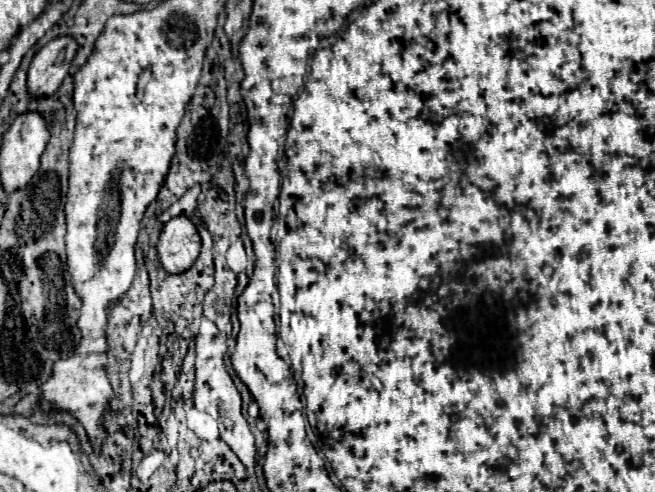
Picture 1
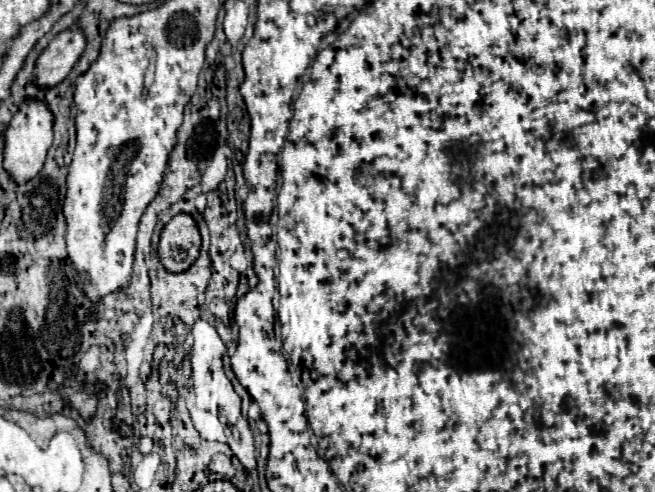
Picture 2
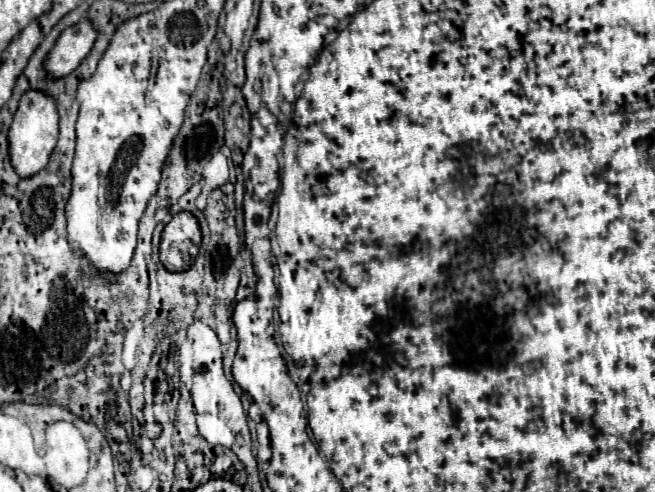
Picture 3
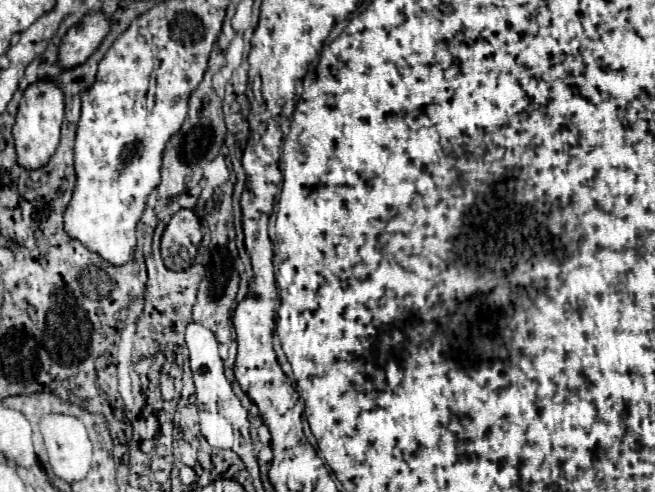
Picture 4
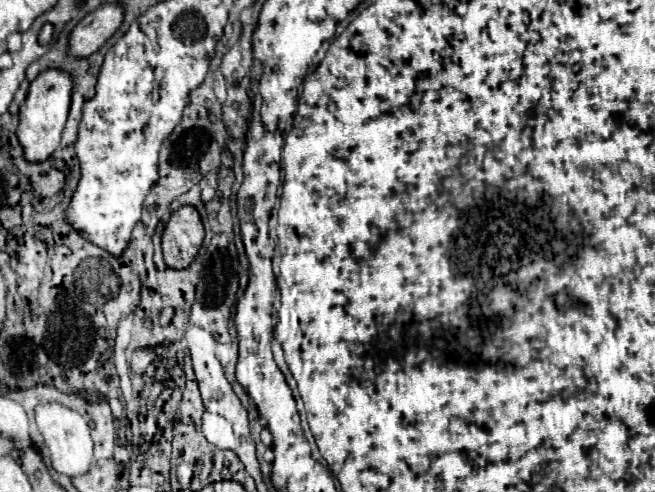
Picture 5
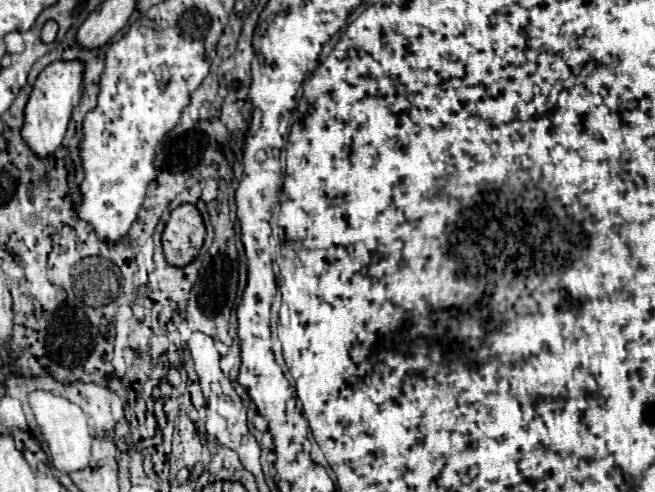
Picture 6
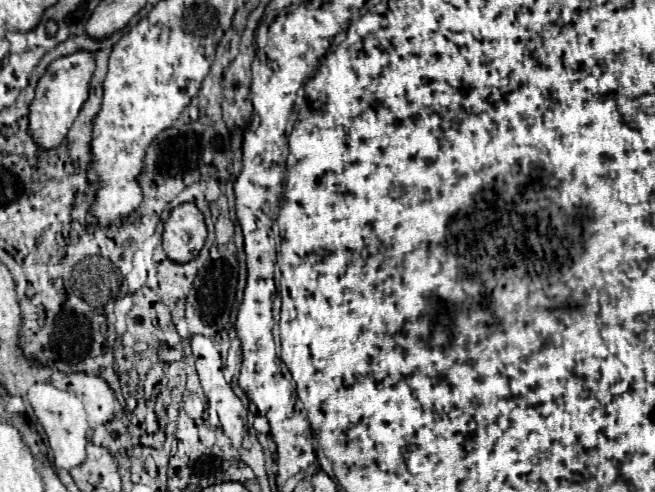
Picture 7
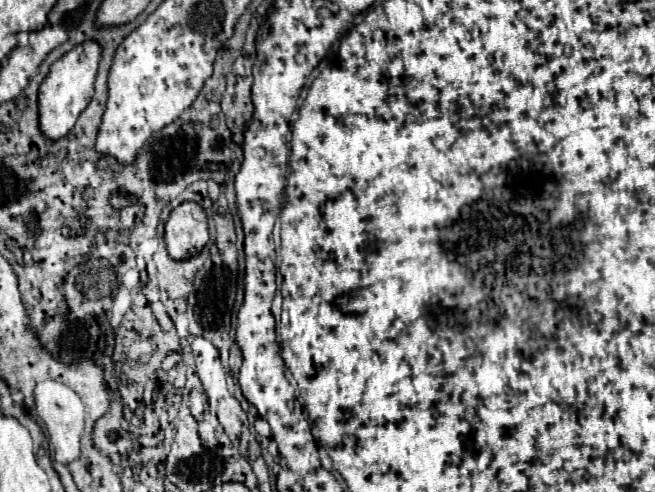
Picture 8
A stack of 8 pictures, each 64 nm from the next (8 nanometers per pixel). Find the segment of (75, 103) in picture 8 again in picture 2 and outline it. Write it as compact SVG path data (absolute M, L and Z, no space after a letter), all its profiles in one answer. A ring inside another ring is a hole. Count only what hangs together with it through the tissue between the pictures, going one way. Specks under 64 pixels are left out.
M26 100L20 110L14 114L6 134L4 134L4 170L10 174L16 184L24 184L32 180L44 166L46 152L52 146L52 114L44 102L38 100Z

